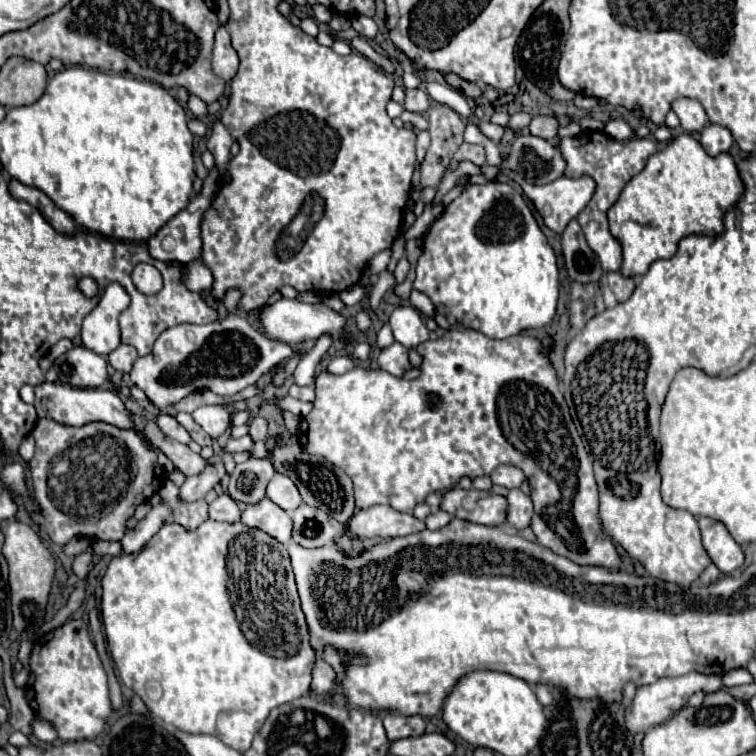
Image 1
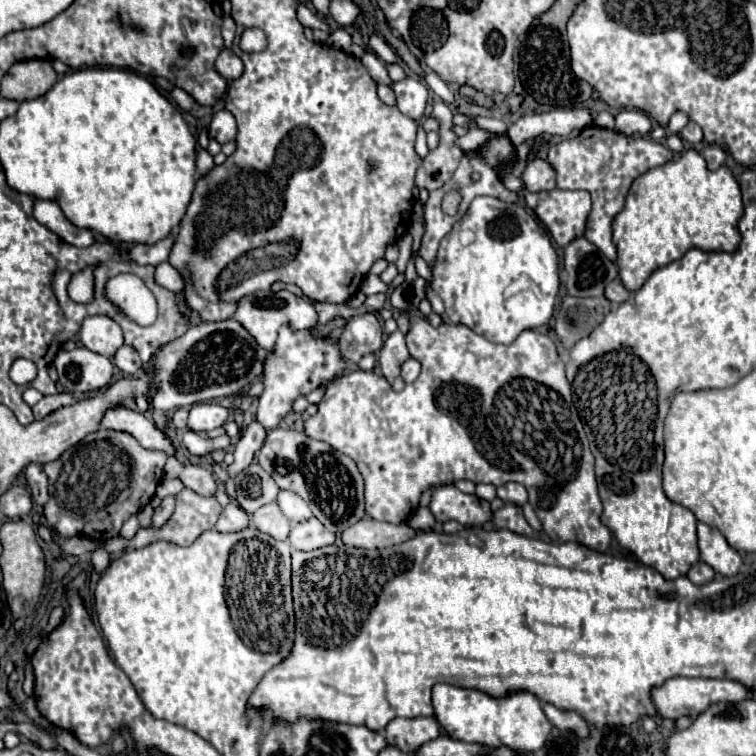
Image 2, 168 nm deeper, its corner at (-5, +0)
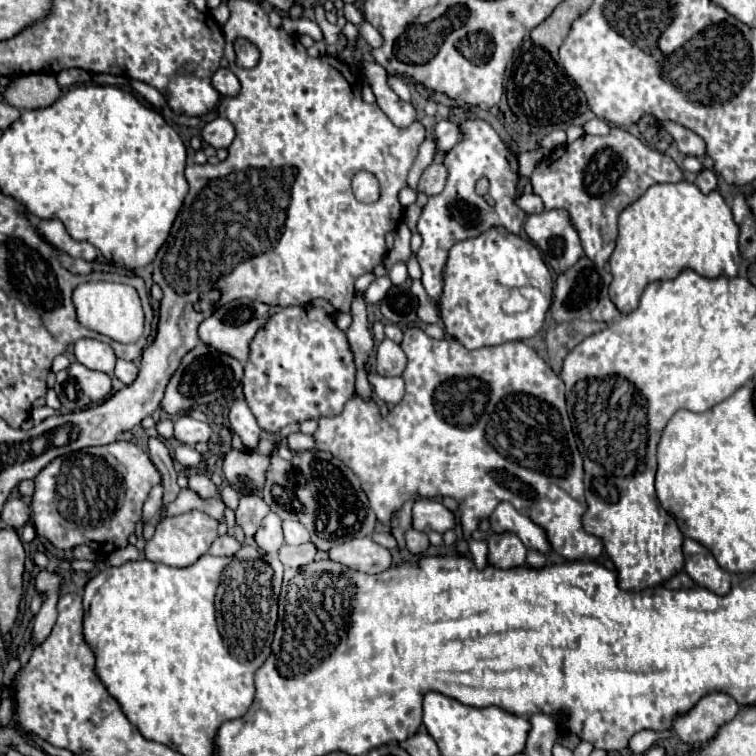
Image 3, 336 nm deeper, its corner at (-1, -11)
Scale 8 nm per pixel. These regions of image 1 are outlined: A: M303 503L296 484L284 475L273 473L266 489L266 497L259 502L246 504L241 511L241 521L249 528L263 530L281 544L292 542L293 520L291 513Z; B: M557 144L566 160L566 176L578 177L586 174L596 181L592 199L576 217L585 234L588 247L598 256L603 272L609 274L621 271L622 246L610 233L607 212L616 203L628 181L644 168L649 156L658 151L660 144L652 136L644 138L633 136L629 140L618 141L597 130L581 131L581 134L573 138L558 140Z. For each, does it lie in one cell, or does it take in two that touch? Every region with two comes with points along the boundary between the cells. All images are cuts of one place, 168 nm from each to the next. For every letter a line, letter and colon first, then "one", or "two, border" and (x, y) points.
A: two, border (266, 497), (269, 497), (289, 514)
B: one

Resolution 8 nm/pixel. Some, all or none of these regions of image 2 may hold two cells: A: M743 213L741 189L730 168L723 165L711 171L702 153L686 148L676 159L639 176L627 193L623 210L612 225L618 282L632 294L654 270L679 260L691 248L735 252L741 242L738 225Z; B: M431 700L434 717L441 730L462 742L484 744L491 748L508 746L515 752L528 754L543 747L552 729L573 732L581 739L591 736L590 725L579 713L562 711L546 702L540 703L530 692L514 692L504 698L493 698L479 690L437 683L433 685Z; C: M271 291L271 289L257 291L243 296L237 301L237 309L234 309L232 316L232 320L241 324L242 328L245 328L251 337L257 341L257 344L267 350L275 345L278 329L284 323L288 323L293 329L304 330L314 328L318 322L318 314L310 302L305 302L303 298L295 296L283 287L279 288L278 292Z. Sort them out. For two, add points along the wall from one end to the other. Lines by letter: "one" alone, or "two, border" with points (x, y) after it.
A: one
B: two, border (541, 703), (544, 716), (554, 728)
C: one

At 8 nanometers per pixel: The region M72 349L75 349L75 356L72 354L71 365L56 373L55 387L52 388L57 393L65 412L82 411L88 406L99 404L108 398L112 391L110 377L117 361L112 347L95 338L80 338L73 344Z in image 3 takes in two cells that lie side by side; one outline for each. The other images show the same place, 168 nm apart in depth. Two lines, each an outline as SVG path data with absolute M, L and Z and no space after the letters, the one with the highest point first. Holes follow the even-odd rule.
M85 337L78 339L72 349L75 349L75 356L72 354L72 357L78 363L82 363L92 371L101 371L112 376L117 356L109 344Z
M75 359L63 371L56 373L55 387L65 412L82 411L88 406L99 404L110 395L111 376L101 371L92 371Z

